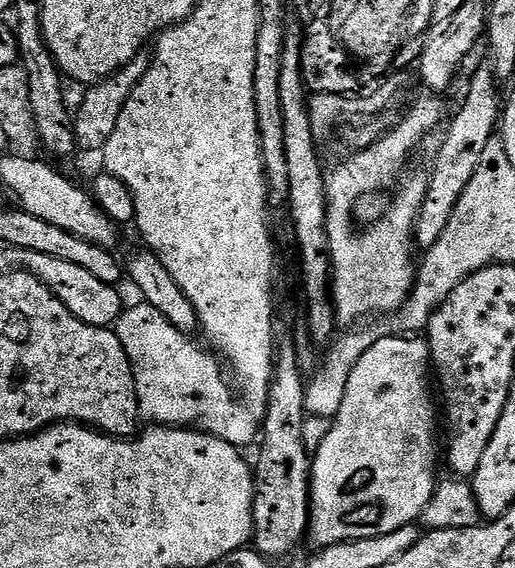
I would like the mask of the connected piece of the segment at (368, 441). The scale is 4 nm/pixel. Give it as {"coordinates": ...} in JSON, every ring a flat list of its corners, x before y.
{"coordinates":[[392,336,377,340,377,344,373,344,373,348,369,348,369,352,365,352,361,356,361,360,357,360,357,368,353,368,353,372,349,376,349,388,345,388,345,400,341,400,341,412,337,412,337,416,330,423,331,426,327,430,327,435,319,442,319,447,314,447,313,457,311,459,311,516,309,519,309,542,315,545,315,548,326,548,329,546,340,546,343,542,356,542,362,538,372,538,373,536,385,536,389,532,397,532,397,528,405,528,412,524,418,523,422,516,423,509,430,504,430,498,435,492,437,485,437,477,431,469,435,466,435,410,431,407,431,390,427,387,427,374,429,378,429,367,431,366,431,349,427,347,426,341,419,336]]}

